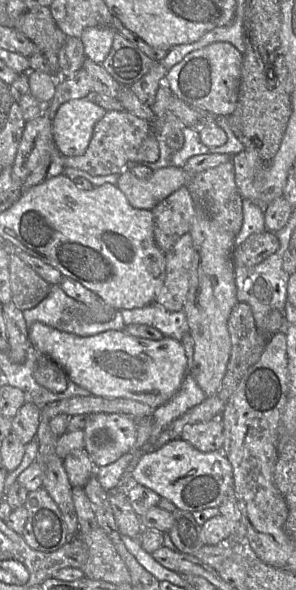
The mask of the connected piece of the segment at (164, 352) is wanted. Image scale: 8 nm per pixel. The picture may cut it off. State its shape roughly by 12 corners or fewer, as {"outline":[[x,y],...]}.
{"outline":[[41,322],[35,350],[104,398],[158,408],[187,374],[181,341],[80,337]]}

